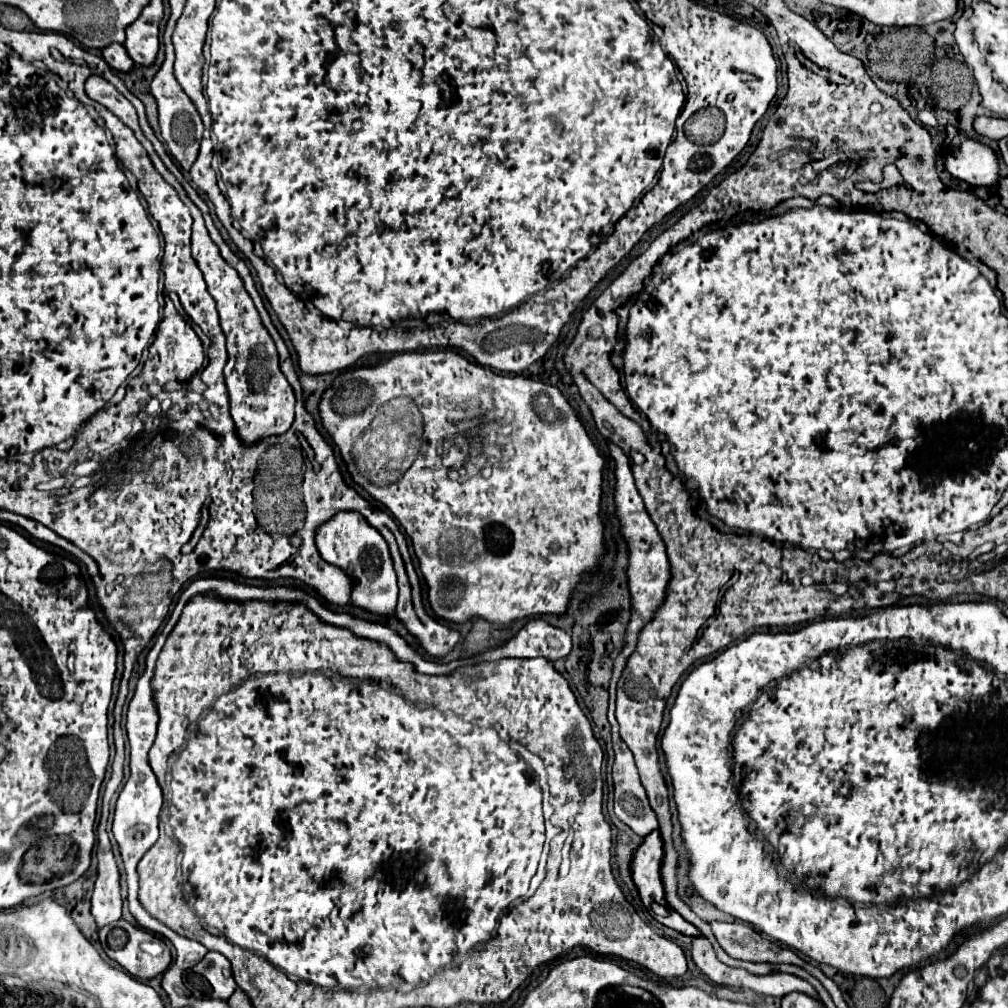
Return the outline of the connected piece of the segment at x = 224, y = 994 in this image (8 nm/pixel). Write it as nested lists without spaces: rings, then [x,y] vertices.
[[[210,951],[198,965],[184,971],[184,985],[196,999],[228,999],[236,989],[228,959],[216,951]]]

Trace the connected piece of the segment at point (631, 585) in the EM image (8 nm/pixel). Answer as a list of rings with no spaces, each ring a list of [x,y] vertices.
[[[608,441],[610,447],[610,455],[616,461],[616,487],[614,487],[614,505],[616,505],[616,519],[620,523],[620,535],[628,545],[628,567],[626,567],[626,577],[628,577],[628,591],[630,591],[630,621],[624,633],[624,647],[618,653],[618,657],[614,659],[614,669],[612,669],[612,681],[616,681],[622,673],[622,667],[628,659],[628,655],[634,651],[636,647],[636,633],[640,631],[640,627],[648,621],[648,617],[654,615],[654,611],[658,609],[658,605],[664,601],[666,595],[666,585],[670,579],[670,571],[668,571],[668,557],[664,551],[664,543],[656,531],[656,525],[652,523],[650,515],[646,513],[646,507],[642,503],[642,499],[638,497],[636,485],[634,485],[634,477],[630,471],[630,461],[624,455],[624,451],[614,445],[612,441]]]

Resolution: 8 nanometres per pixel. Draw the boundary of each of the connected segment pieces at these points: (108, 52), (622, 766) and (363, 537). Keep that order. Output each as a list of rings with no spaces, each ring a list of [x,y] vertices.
[[[108,45],[104,51],[102,51],[102,57],[104,61],[112,67],[112,69],[118,69],[118,71],[130,71],[132,69],[132,61],[130,57],[126,55],[126,49],[122,45]]]
[[[610,701],[610,709],[608,709],[608,721],[612,725],[612,747],[614,747],[614,767],[612,767],[612,781],[614,781],[614,813],[616,817],[626,823],[636,835],[640,837],[646,837],[652,829],[658,829],[658,821],[656,821],[656,815],[654,811],[650,809],[648,805],[648,799],[646,799],[646,793],[644,793],[644,787],[638,779],[638,771],[636,771],[636,765],[634,765],[634,757],[632,757],[632,751],[628,749],[628,745],[620,739],[620,733],[618,733],[618,723],[614,719],[614,701]]]
[[[340,511],[316,529],[316,547],[324,561],[338,565],[354,579],[354,591],[352,591],[352,605],[364,607],[378,615],[392,615],[396,607],[398,587],[396,587],[396,571],[390,557],[390,549],[386,539],[380,535],[378,529],[374,529],[360,513],[352,511]]]

